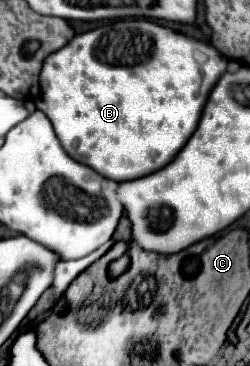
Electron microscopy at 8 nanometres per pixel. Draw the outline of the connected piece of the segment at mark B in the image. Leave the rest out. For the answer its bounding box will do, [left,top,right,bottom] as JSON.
[34,18,227,182]

